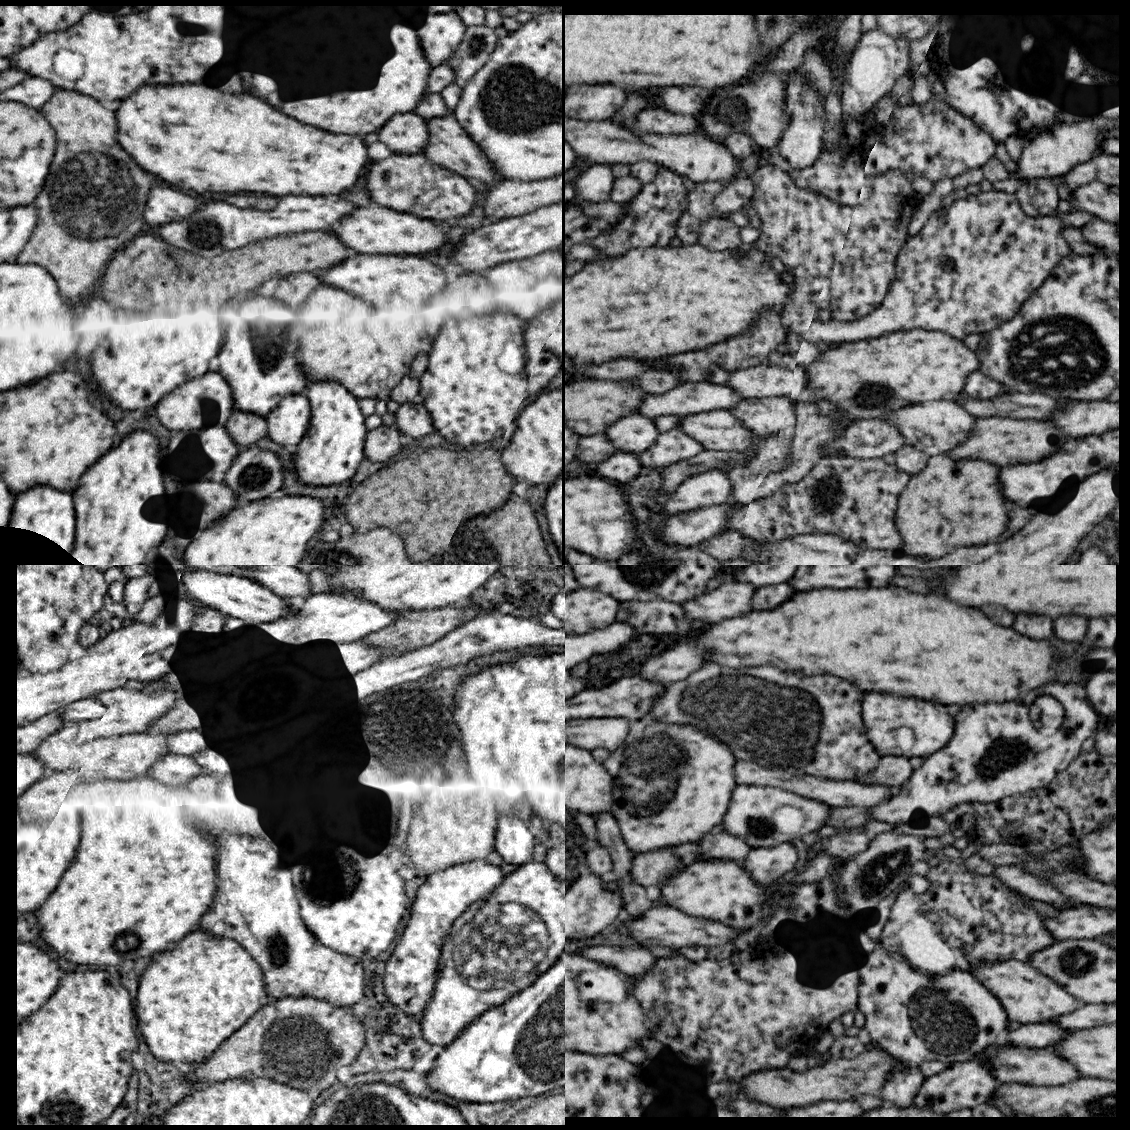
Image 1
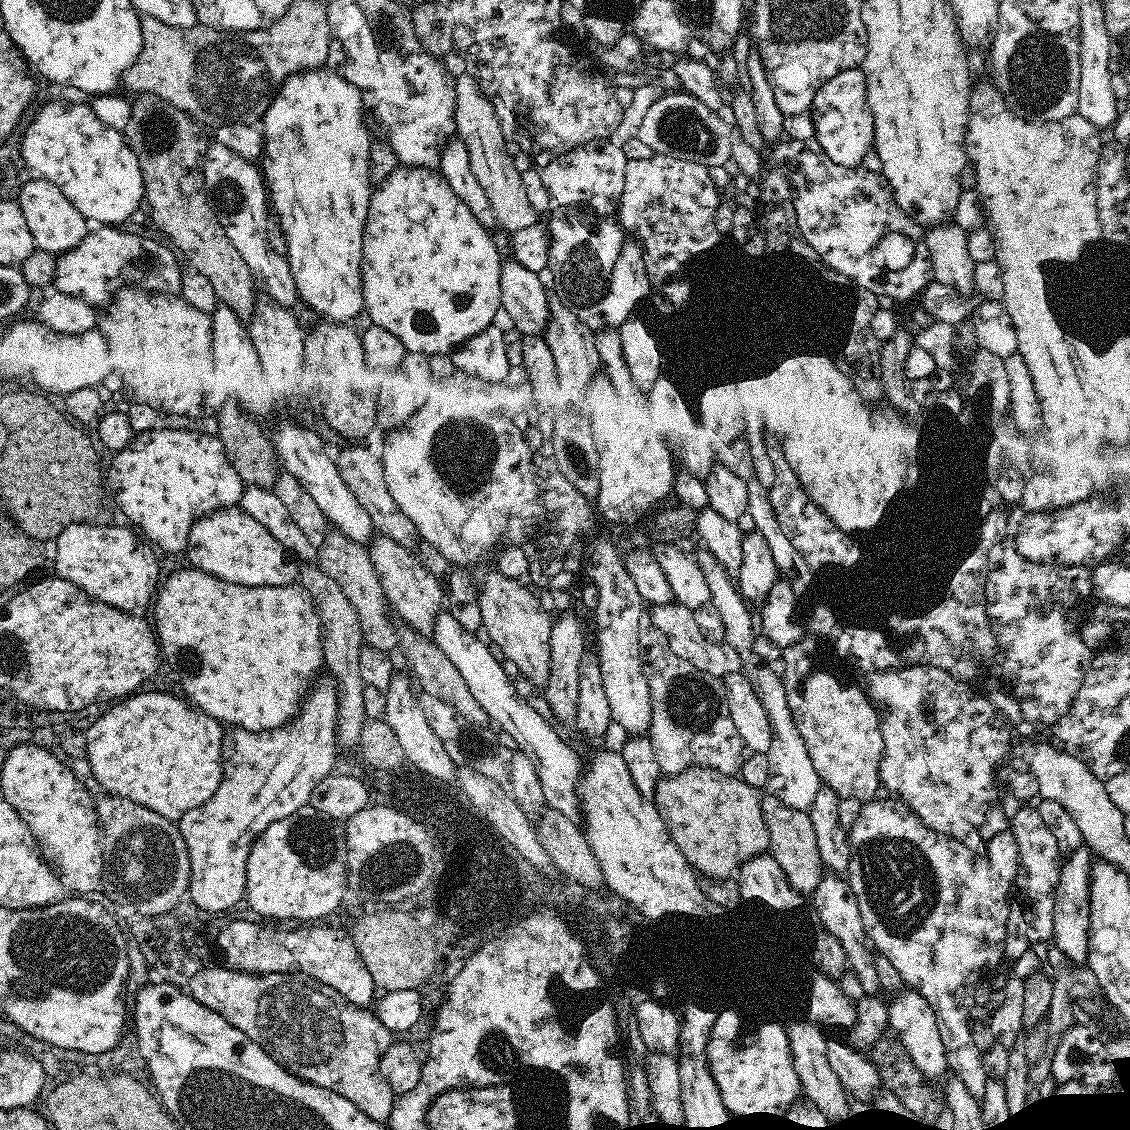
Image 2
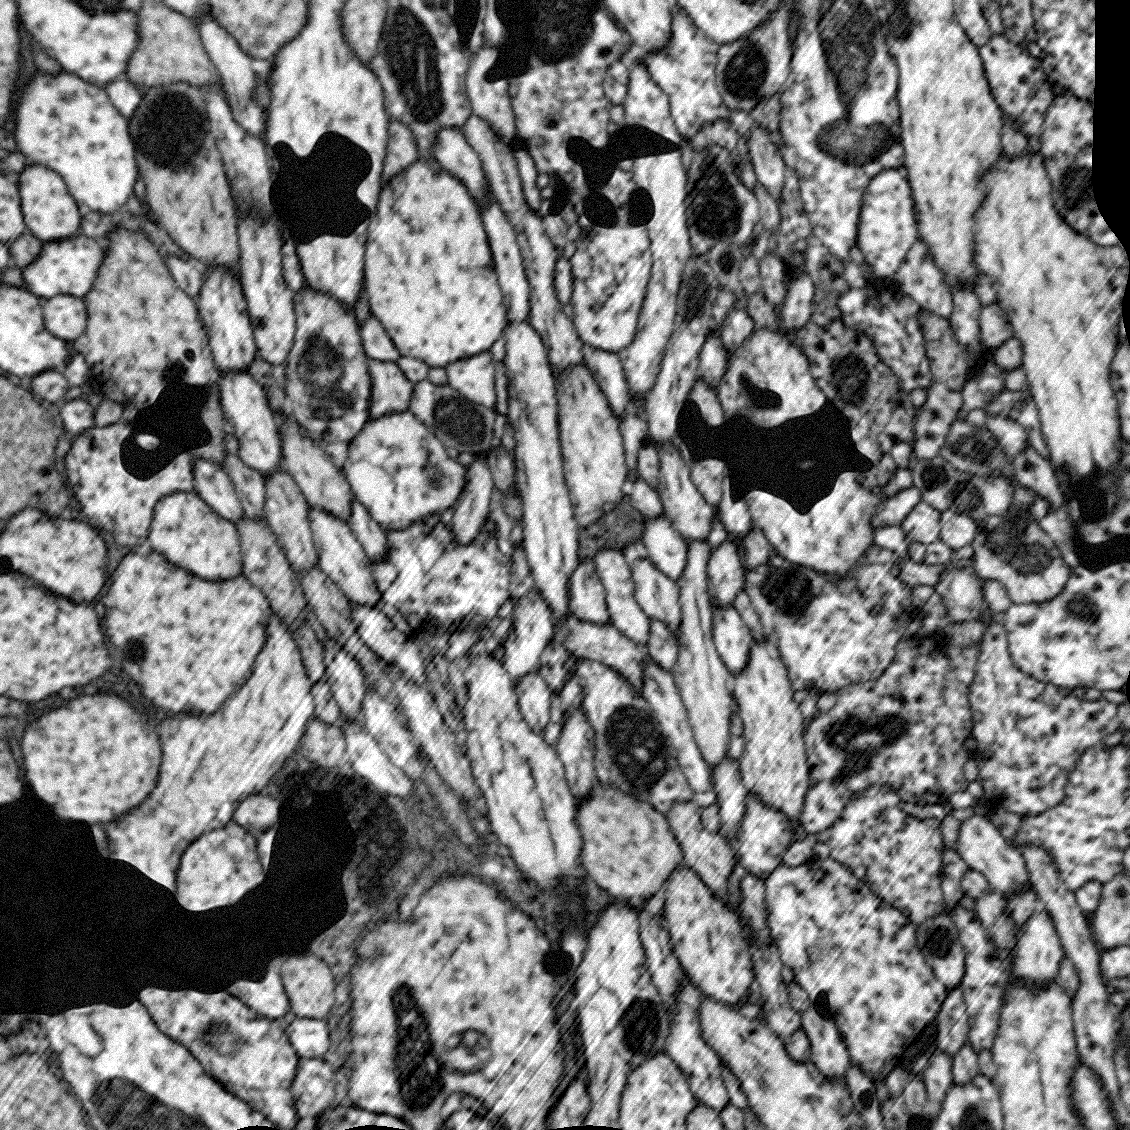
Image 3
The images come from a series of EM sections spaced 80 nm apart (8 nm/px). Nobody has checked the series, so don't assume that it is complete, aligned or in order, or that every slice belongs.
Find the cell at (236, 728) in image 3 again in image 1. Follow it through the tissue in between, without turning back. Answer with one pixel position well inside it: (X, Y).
(255, 903)

